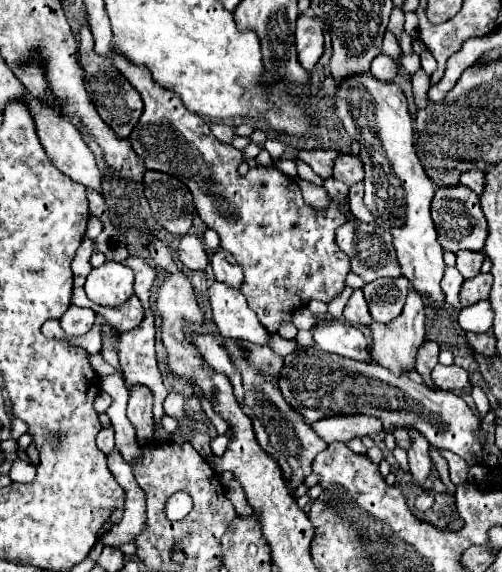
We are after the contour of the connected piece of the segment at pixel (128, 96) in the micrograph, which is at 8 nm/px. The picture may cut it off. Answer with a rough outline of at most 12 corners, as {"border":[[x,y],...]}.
{"border":[[80,26],[86,92],[100,118],[128,138],[142,114],[138,90],[94,52]]}

